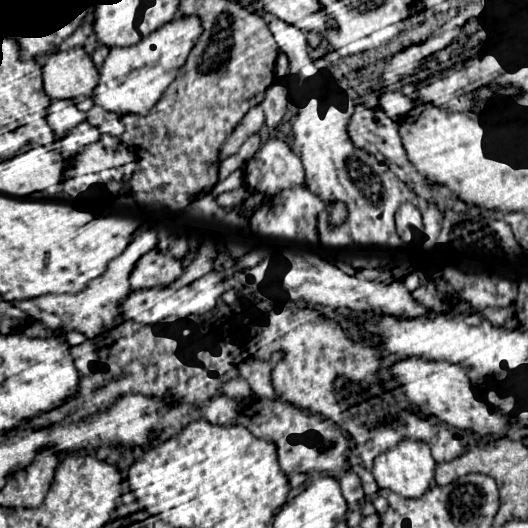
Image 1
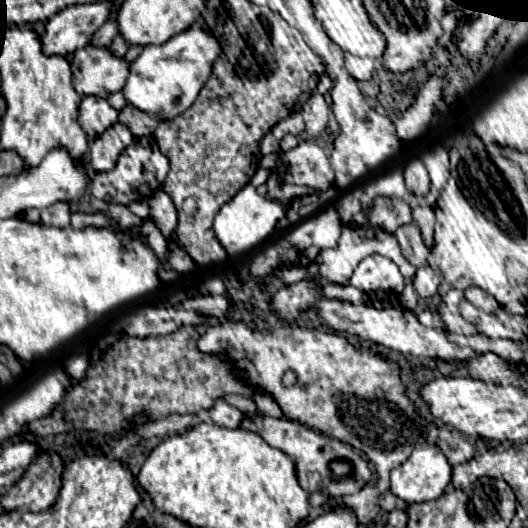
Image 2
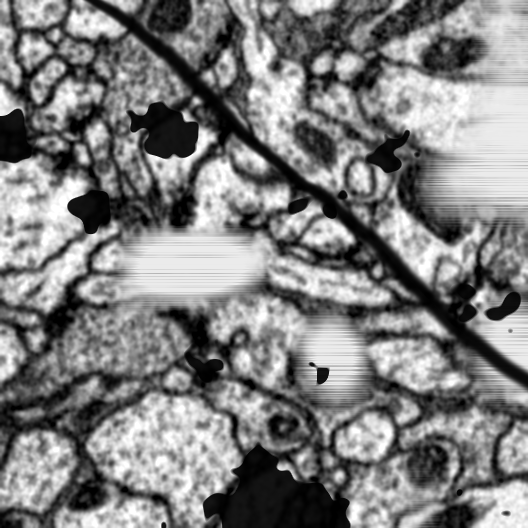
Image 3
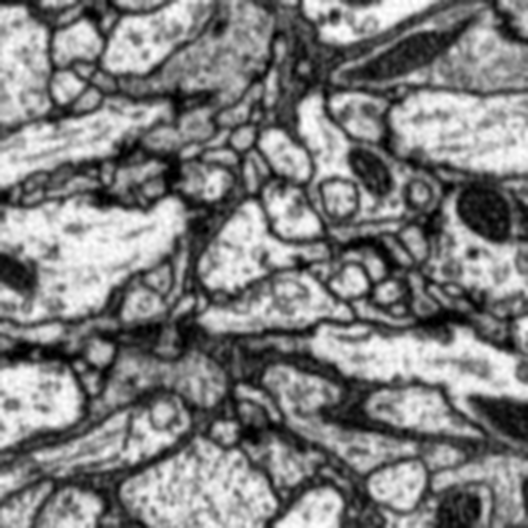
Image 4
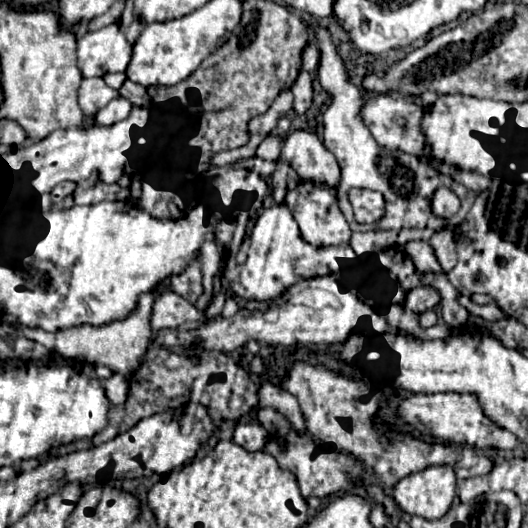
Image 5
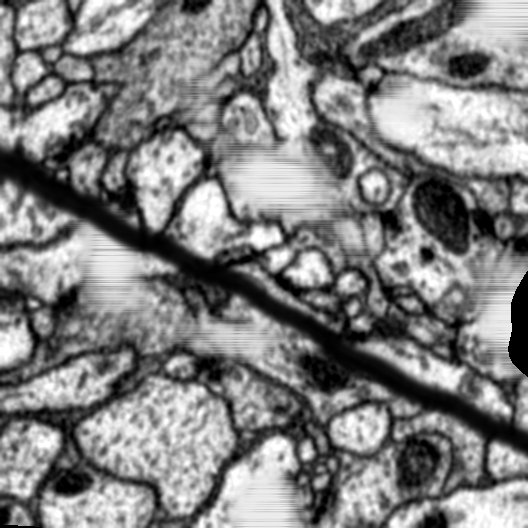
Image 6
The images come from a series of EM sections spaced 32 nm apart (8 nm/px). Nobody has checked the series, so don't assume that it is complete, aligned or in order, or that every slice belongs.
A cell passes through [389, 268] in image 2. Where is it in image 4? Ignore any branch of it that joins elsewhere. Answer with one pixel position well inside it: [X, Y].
[352, 282]

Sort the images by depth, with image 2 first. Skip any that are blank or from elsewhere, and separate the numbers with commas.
2, 3, 1, 6, 5, 4

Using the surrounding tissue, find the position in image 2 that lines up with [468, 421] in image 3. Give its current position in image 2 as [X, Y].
[519, 462]

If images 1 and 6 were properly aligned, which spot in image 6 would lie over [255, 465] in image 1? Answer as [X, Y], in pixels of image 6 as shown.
[210, 417]

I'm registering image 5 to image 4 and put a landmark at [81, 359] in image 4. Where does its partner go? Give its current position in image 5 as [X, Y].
[108, 366]

